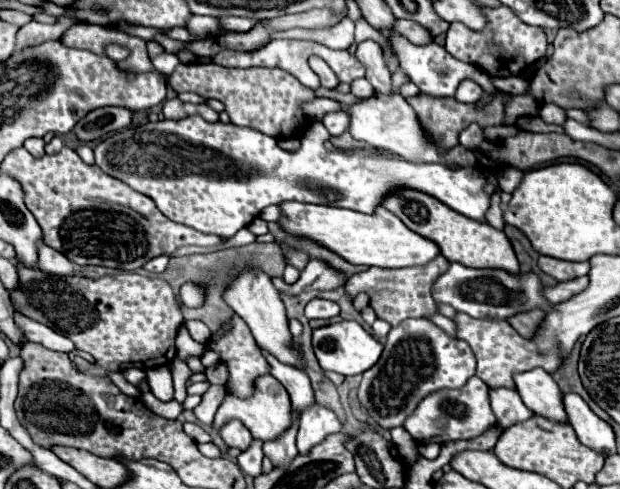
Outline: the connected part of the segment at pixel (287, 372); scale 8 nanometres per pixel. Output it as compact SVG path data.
M260 349L260 351L270 365L270 375L276 377L286 387L290 401L292 401L292 407L298 409L298 411L304 411L306 407L310 407L314 403L314 391L310 387L308 375L302 369L280 363L272 353L268 353L264 349Z

